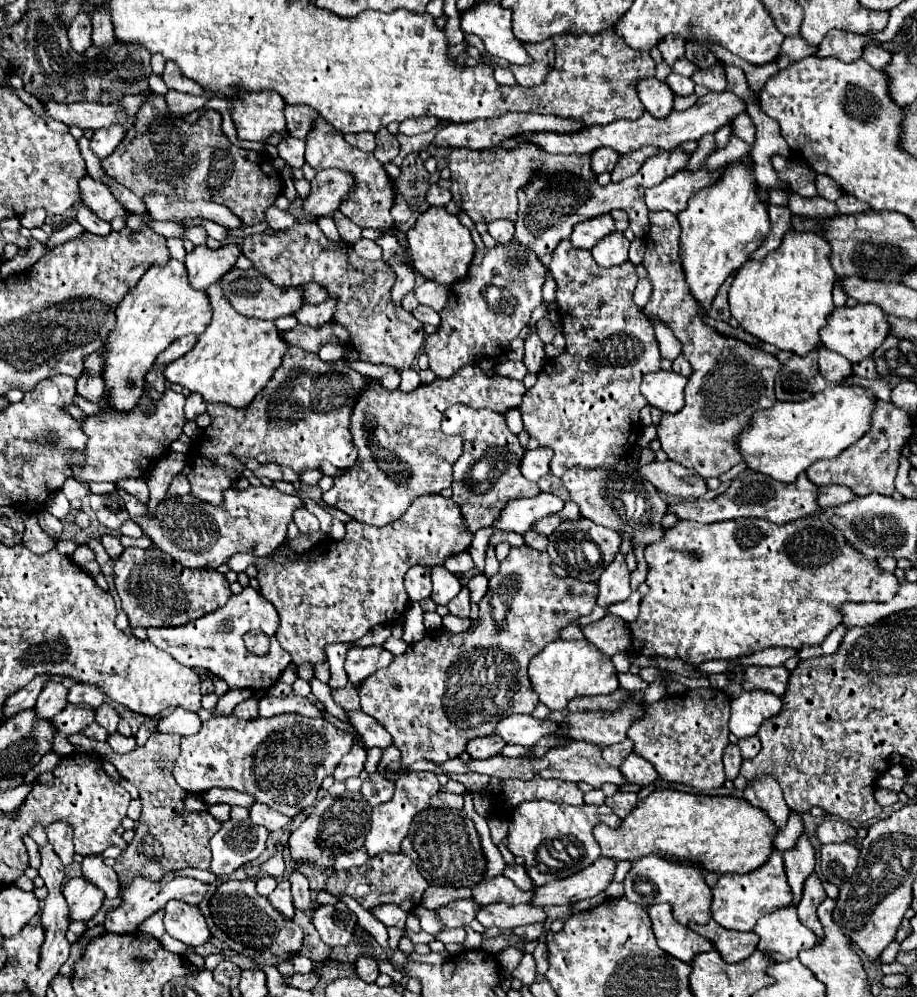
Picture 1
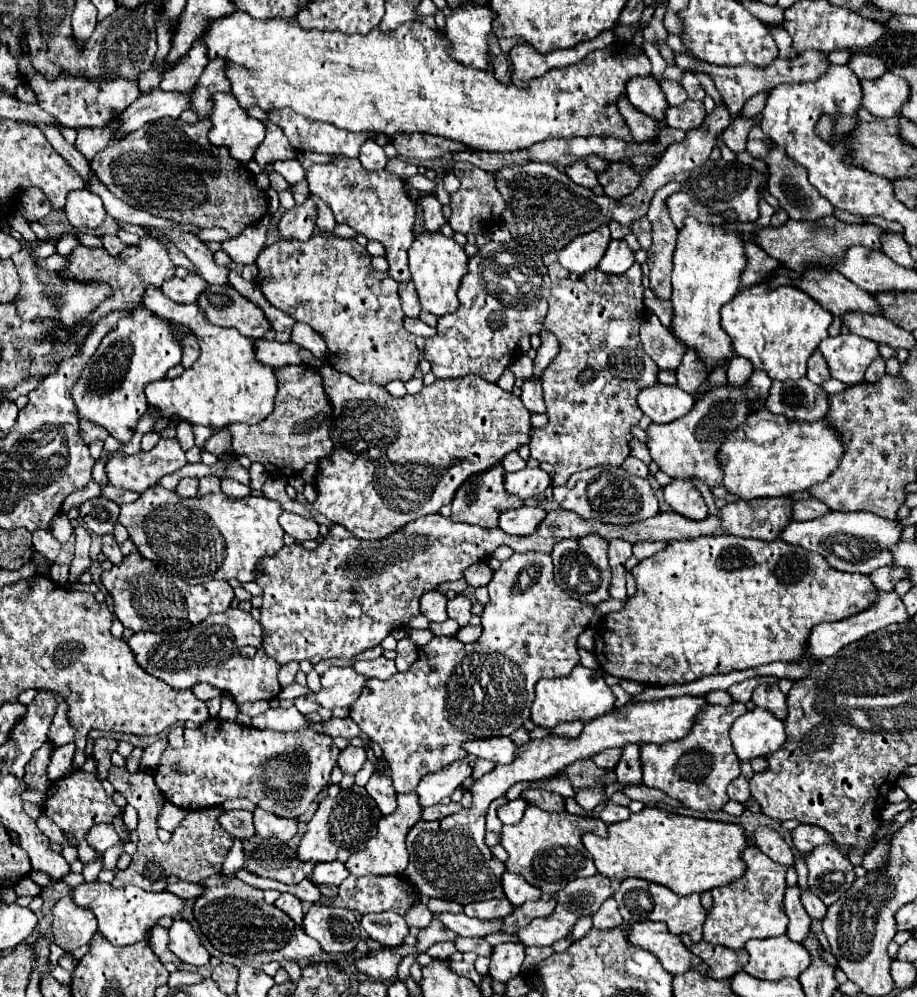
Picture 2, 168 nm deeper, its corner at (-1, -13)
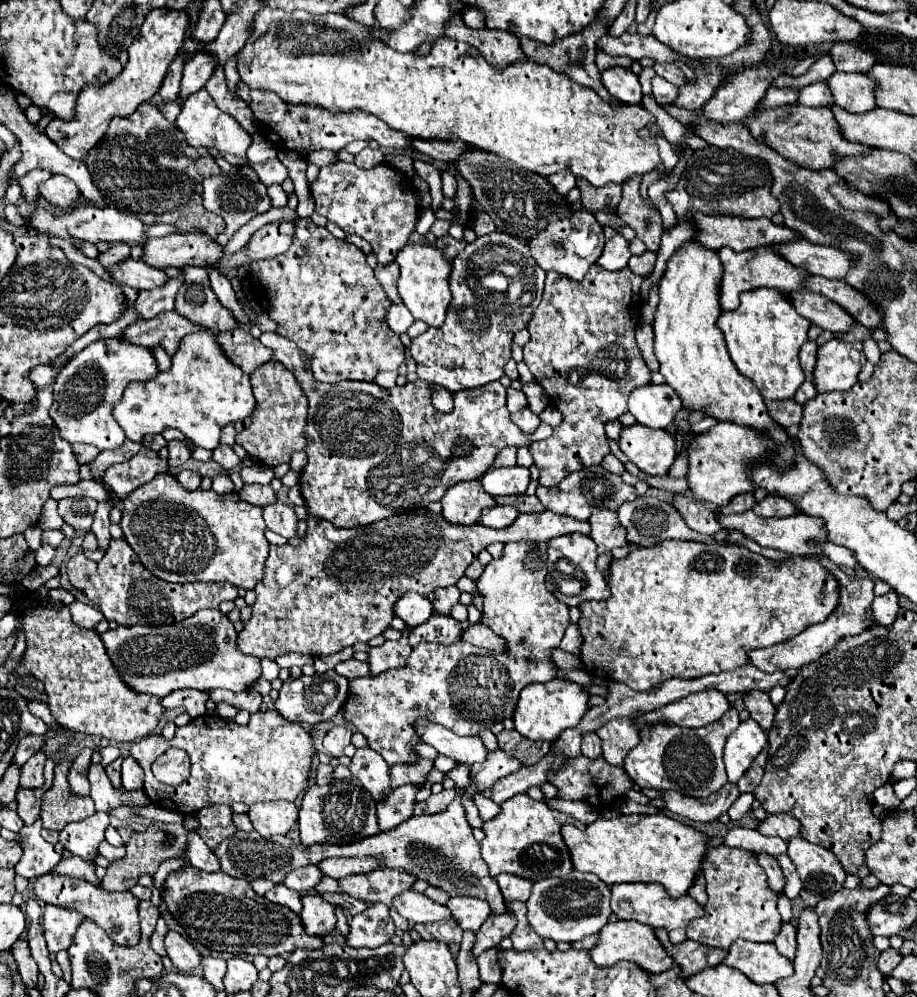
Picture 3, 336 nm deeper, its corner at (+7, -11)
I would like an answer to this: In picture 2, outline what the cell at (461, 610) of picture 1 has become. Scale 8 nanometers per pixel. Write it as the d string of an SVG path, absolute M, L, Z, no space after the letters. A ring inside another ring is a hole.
M463 594L455 596L447 602L447 614L451 620L455 620L459 626L467 626L471 620L471 600Z

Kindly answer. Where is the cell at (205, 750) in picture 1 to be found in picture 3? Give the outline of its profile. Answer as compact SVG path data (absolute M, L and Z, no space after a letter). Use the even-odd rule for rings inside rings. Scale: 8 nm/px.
M273 710L251 714L251 720L247 726L239 726L237 722L225 720L219 716L203 714L199 718L193 718L187 726L177 728L171 740L165 740L161 734L157 734L157 736L147 736L143 740L133 742L129 748L129 756L135 758L137 764L145 770L143 790L153 804L179 812L179 814L195 814L197 810L205 806L213 806L213 804L231 806L233 802L253 804L253 802L267 802L267 800L291 800L293 802L299 796L299 792L307 788L307 778L309 778L311 758L313 758L313 740L301 724L287 722ZM171 746L183 748L191 758L191 776L179 786L165 786L159 780L155 780L155 776L151 774L151 764L155 762L155 758L165 754L165 750Z

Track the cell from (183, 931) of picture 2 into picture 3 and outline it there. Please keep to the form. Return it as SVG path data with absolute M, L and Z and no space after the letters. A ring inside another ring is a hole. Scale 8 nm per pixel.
M167 932L165 948L167 948L167 956L181 972L191 972L201 964L201 954L195 950L195 946L189 944L177 932Z

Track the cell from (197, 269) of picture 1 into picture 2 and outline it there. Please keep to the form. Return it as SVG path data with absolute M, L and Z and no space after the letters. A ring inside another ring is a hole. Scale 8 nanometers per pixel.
M189 272L185 278L177 278L173 276L171 280L167 280L161 290L167 298L171 298L173 302L181 302L181 304L191 304L191 302L197 302L199 294L203 294L203 290L207 288L209 284L203 282L201 274L197 272Z

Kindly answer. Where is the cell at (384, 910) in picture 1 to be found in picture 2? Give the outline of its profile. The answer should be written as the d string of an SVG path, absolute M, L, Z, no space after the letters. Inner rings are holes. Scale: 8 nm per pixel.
M395 912L365 914L361 918L361 926L369 934L369 938L377 940L381 946L399 946L409 934L409 926L405 918Z

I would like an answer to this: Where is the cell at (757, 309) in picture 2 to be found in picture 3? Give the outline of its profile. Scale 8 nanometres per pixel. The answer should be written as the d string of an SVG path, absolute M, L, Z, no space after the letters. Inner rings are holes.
M757 288L743 292L741 306L733 312L721 312L717 320L717 326L725 334L733 364L763 392L765 400L793 398L797 388L805 382L805 374L799 366L799 348L807 342L811 322L799 316L791 306L793 304L783 292L773 288Z

